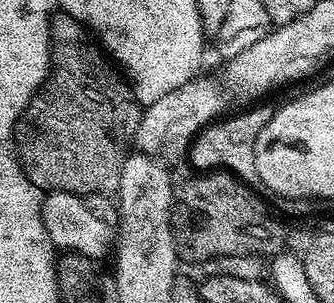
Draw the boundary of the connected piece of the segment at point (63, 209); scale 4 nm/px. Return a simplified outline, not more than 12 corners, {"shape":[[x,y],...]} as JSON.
{"shape":[[52,191],[42,200],[56,248],[98,261],[117,237],[105,195]]}

